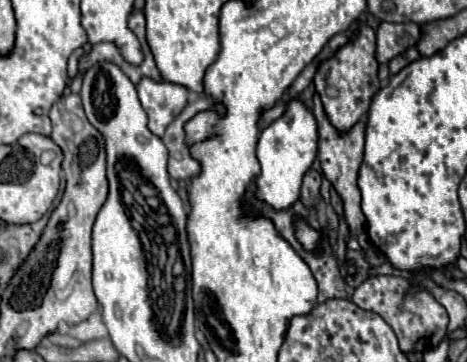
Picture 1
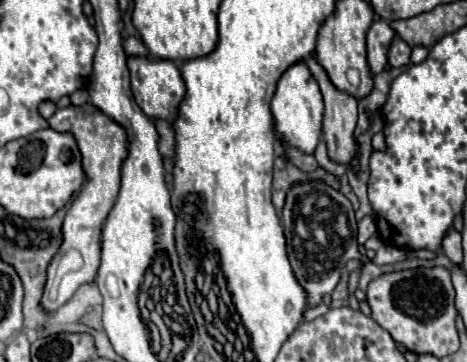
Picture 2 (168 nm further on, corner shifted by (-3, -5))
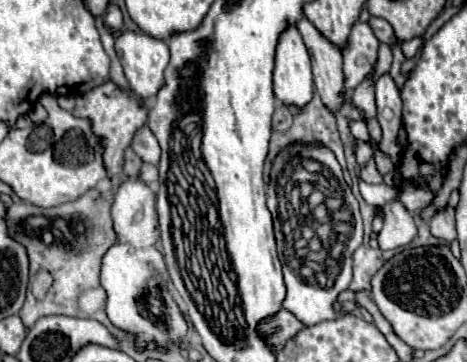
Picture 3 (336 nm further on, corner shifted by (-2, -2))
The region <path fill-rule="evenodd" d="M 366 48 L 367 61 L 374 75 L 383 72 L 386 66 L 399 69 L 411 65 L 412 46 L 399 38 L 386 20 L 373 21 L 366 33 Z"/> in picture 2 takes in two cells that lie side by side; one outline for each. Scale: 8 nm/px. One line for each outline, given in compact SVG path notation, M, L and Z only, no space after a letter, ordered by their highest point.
M383 19L374 20L366 33L367 61L374 75L383 72L388 65L388 53L395 36L397 33L390 22Z
M395 36L393 43L391 43L388 53L388 67L403 68L411 65L410 58L412 52L412 46L407 45L407 42L403 41L399 36Z

